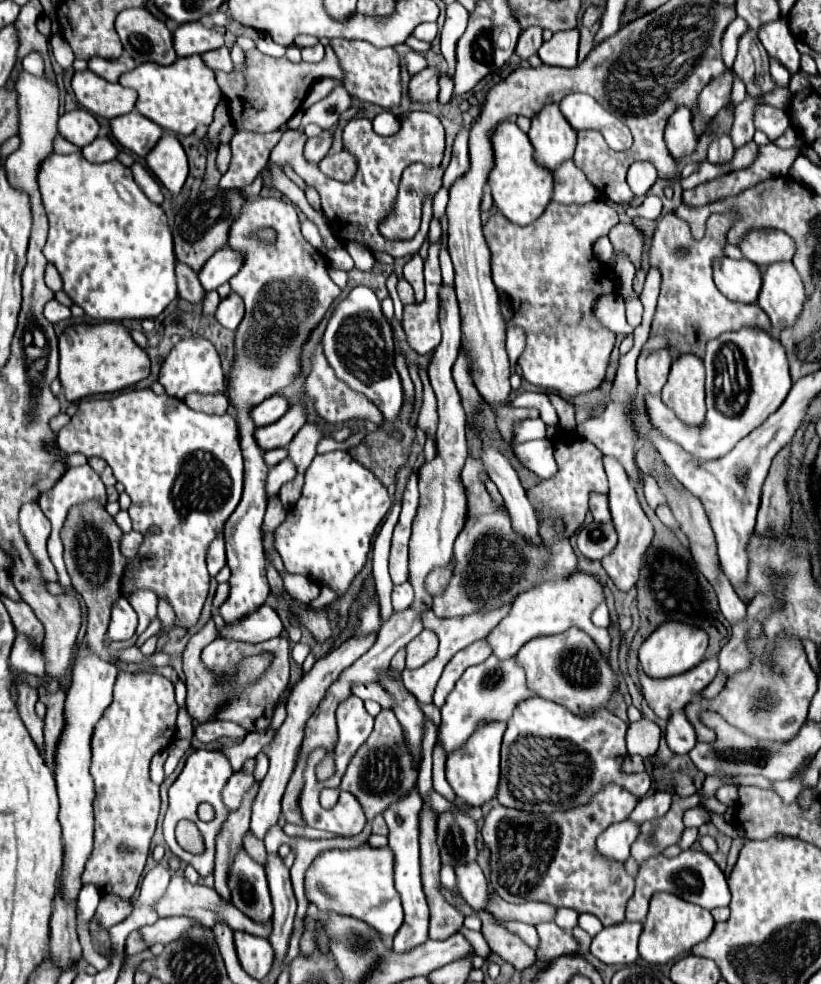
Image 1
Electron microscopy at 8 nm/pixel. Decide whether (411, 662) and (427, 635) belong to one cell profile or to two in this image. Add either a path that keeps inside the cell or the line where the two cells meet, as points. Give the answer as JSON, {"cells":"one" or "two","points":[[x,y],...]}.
{"cells":"one","points":[[416,658]]}

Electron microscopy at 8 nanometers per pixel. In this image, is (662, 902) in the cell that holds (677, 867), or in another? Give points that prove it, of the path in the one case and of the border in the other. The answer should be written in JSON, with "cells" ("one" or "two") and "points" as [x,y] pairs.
{"cells":"two","points":[[643,924],[646,921],[651,899],[656,892],[672,893],[711,912]]}

